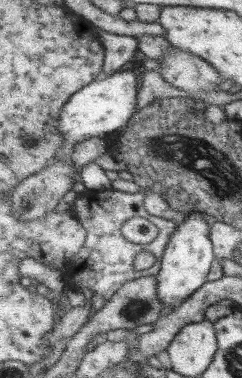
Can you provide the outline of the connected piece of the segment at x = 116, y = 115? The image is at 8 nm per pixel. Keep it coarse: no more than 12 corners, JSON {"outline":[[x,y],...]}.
{"outline":[[137,68],[102,76],[60,118],[65,144],[106,137],[138,112]]}

